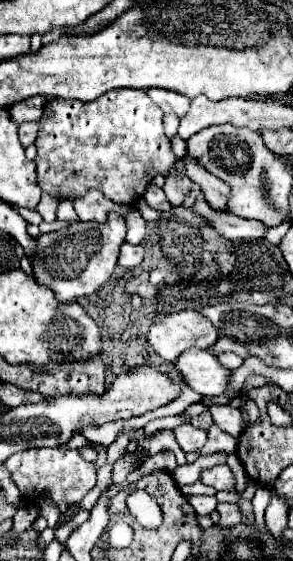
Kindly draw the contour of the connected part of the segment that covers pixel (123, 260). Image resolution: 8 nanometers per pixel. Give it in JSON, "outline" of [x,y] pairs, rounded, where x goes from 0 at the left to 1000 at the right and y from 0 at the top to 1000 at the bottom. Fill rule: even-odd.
{"outline":[[[427,433],[427,440],[413,440],[413,451],[406,451],[406,472],[433,476],[433,480],[454,480],[488,465],[488,455],[495,455],[488,437]]]}

